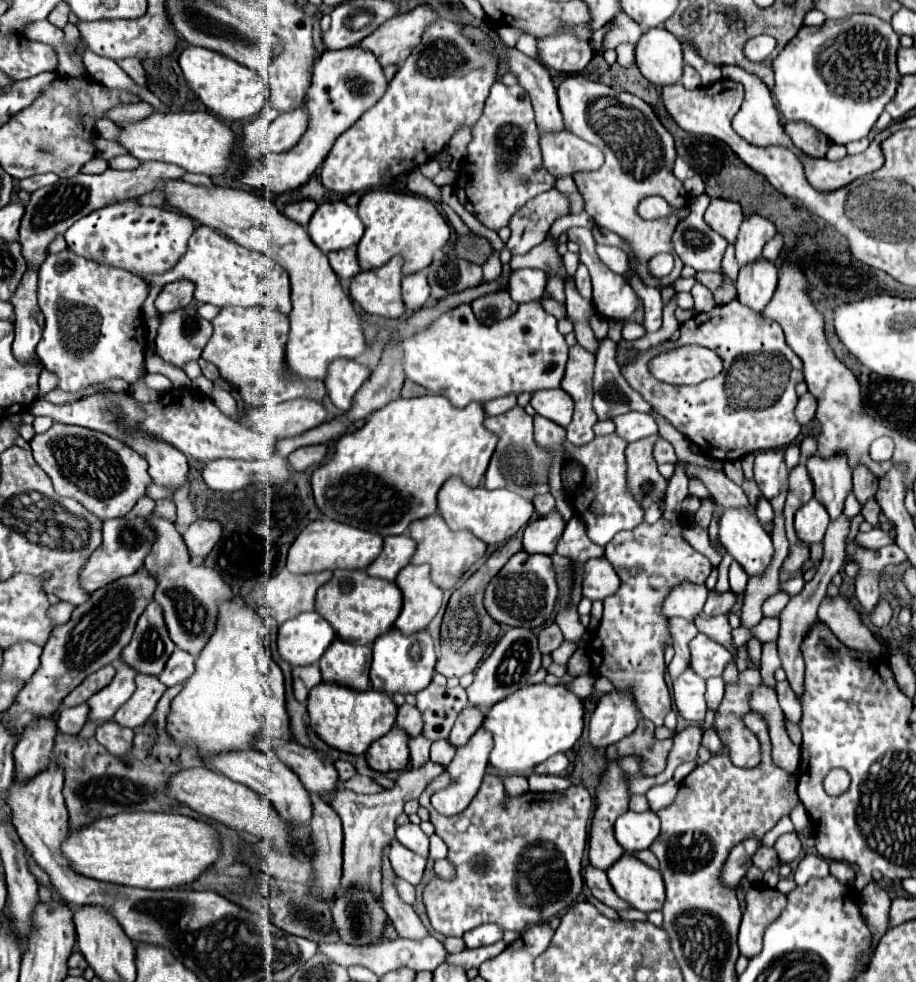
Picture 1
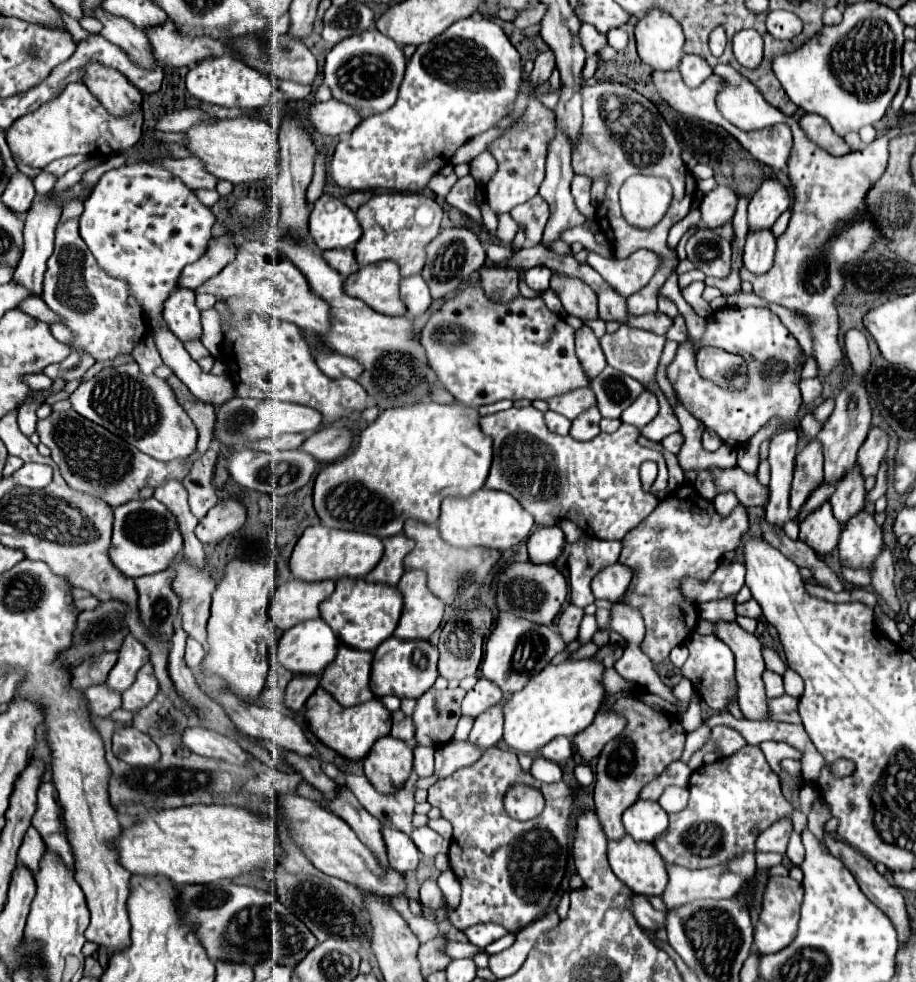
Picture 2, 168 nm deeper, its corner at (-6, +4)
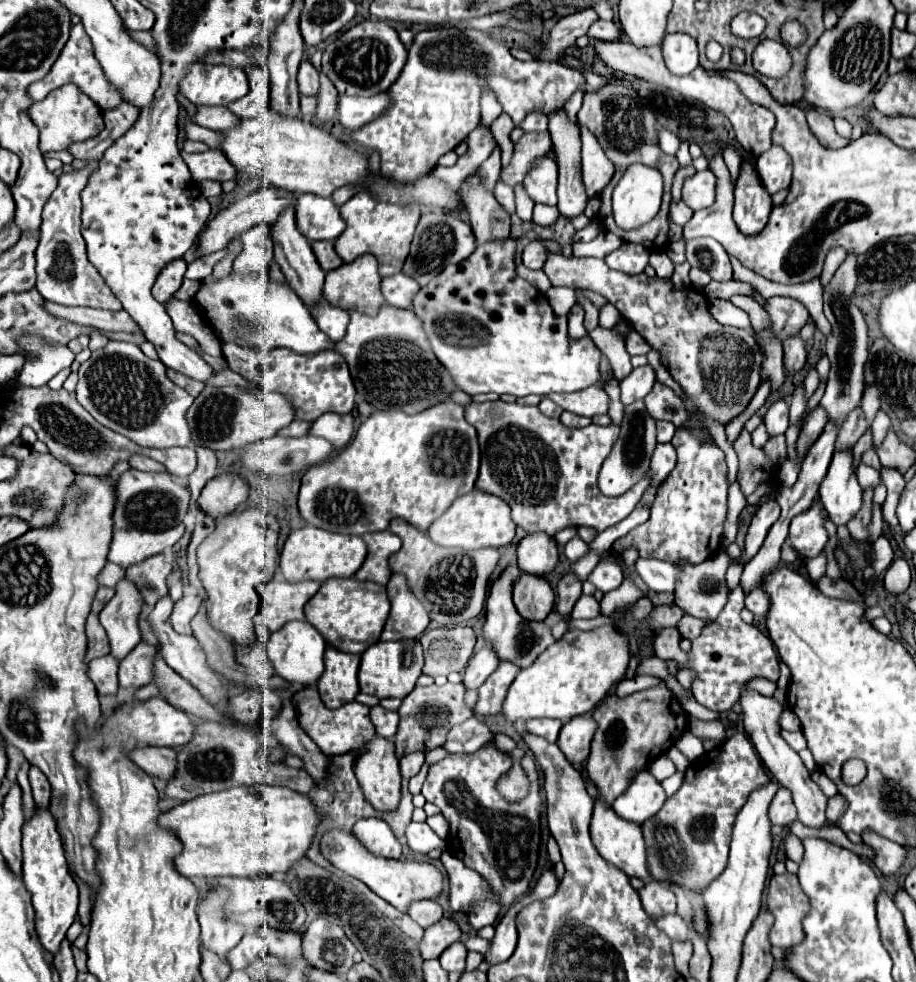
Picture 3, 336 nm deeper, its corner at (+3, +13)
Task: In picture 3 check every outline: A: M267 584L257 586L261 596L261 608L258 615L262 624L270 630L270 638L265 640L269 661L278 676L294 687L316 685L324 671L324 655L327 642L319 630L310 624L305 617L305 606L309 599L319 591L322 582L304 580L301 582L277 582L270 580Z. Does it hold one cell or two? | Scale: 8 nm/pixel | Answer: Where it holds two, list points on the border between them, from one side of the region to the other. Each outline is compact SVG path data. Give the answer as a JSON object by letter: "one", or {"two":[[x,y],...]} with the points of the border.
{"A":{"two":[[305,619],[292,619],[270,633]]}}

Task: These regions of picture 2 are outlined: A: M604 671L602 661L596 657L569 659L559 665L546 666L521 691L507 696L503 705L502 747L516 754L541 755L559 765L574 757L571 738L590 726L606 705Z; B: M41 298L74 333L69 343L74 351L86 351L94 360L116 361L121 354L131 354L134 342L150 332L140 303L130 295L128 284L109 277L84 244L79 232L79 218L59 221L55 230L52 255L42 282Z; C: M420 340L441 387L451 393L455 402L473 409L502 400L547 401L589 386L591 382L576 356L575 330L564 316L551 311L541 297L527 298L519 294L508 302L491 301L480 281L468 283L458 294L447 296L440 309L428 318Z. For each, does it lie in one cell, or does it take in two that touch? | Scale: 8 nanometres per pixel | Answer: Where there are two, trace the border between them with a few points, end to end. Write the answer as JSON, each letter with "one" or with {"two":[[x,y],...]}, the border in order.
{"A":{"two":[[570,738],[564,735],[554,736],[538,752],[539,754]]},"B":"one","C":"one"}

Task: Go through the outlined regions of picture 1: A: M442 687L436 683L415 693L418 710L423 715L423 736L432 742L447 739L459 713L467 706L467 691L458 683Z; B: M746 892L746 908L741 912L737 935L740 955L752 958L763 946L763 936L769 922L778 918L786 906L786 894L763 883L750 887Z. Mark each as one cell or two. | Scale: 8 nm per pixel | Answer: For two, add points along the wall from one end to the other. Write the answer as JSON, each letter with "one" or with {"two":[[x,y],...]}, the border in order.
{"A":"one","B":"one"}

